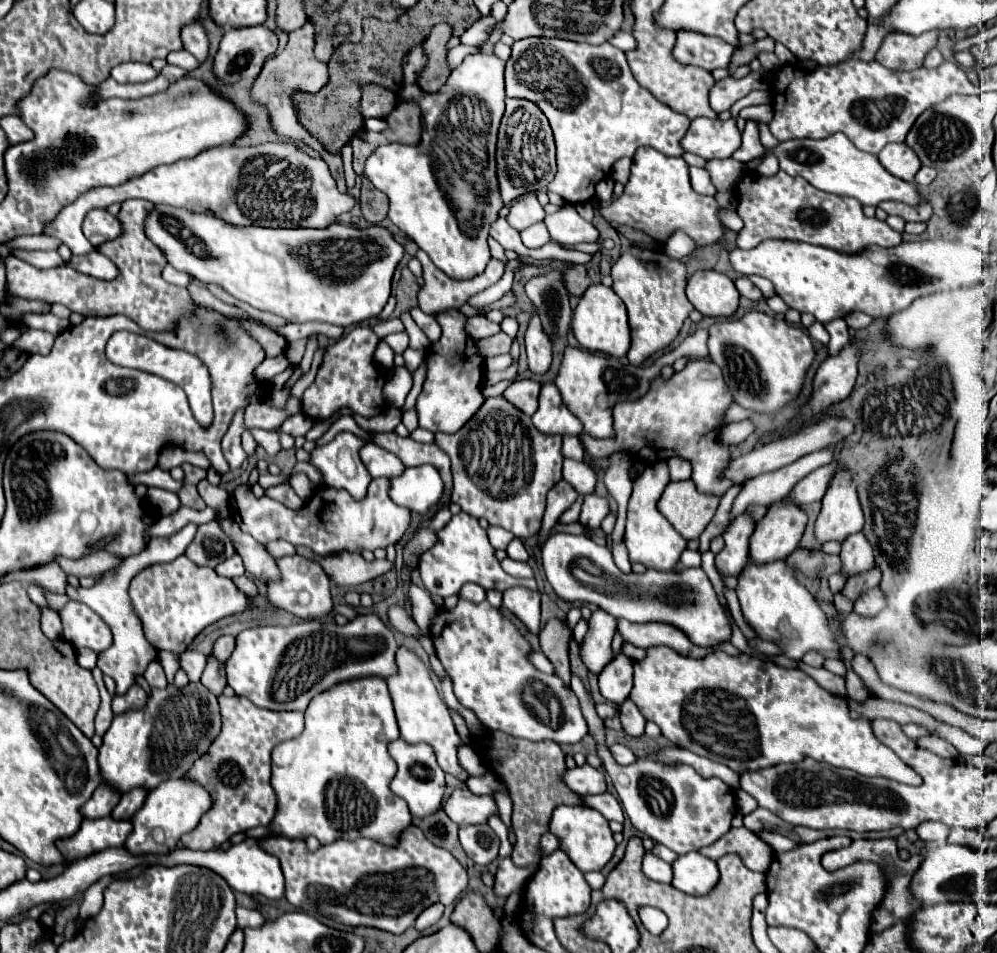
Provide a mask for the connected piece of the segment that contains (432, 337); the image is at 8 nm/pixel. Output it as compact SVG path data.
M413 307L413 309L411 309L411 317L413 317L413 321L421 327L421 331L427 335L427 339L431 341L431 344L439 340L441 327L439 327L439 323L437 323L437 319L435 319L433 315L427 315L427 313L423 313L419 307Z

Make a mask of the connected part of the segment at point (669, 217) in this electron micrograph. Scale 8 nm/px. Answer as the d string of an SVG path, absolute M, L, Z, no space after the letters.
M639 147L633 157L631 177L625 185L625 193L617 197L611 205L602 207L598 200L593 207L605 217L607 223L619 223L633 229L639 229L659 243L665 243L671 231L685 231L699 247L711 245L721 239L723 225L717 219L717 201L715 197L699 195L691 189L689 183L689 165L681 157L667 157L653 147Z

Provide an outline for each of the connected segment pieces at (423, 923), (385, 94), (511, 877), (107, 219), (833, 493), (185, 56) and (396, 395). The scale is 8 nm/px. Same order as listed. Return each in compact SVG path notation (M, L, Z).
M433 903L431 907L427 907L427 909L417 917L415 927L417 927L419 931L421 931L421 929L427 929L429 925L433 925L433 923L439 921L439 917L443 915L443 911L445 911L445 907L443 907L441 903Z
M365 85L361 97L361 115L367 117L387 117L397 103L397 95L379 85Z
M499 859L499 869L495 875L495 885L493 891L499 897L509 897L515 891L519 891L523 887L523 883L535 873L537 867L529 867L529 869L519 869L511 863L511 859Z
M95 209L95 211L87 213L87 217L83 221L83 233L95 247L99 247L105 241L119 237L121 225L119 225L117 217L113 217L105 209Z
M841 469L831 479L823 497L823 509L815 525L815 535L819 543L831 539L843 541L849 535L861 531L861 527L863 511L859 497L855 495L855 481L851 479L851 471Z
M185 49L169 53L166 60L168 63L173 63L172 65L187 69L187 71L191 71L191 69L197 69L197 67L199 67L199 61L197 61L189 51L185 51Z
M393 367L391 375L389 375L387 383L385 383L383 393L385 393L385 399L391 405L395 405L395 407L401 409L403 403L405 403L405 399L407 399L407 395L409 395L409 391L411 391L411 387L413 387L411 373L405 367Z

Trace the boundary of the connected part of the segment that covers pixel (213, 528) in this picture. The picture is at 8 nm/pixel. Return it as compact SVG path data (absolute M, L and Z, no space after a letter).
M217 519L205 525L199 525L195 539L185 551L185 555L193 563L207 565L207 567L215 567L217 563L231 557L233 553L235 553L235 547L231 543L231 537L219 527Z

